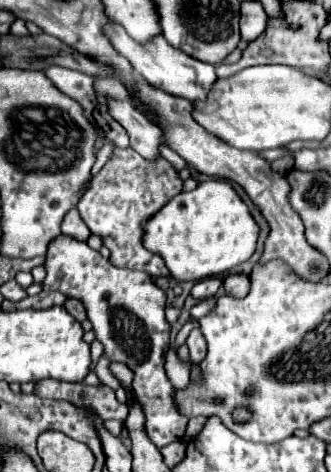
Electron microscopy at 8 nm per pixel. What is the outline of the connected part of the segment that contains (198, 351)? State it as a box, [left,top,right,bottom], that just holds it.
[186,332,206,364]

